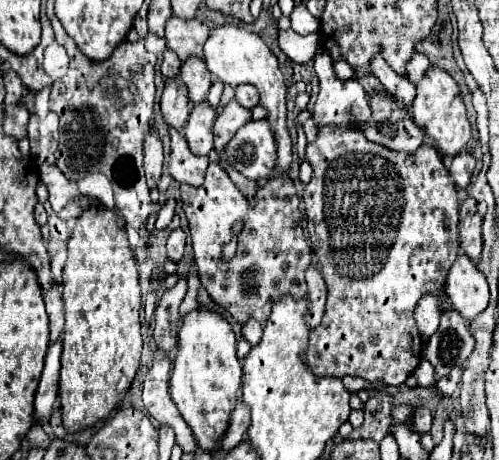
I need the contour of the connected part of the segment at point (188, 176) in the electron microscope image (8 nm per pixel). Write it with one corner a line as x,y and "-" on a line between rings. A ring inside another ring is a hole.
170,128
170,162
168,162
168,172
170,176
180,182
180,184
190,184
190,186
198,186
204,180
204,172
208,168
208,158
200,158
194,156
184,140
184,136

